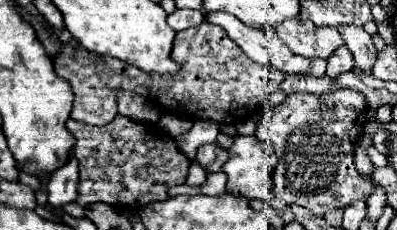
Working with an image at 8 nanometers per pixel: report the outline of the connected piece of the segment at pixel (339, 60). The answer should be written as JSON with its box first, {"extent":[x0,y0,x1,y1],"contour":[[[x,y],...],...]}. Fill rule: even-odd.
{"extent":[325,47,353,79],"contour":[[[341,47],[341,49],[337,49],[337,53],[333,57],[329,57],[325,75],[331,79],[337,79],[341,73],[347,73],[351,69],[353,69],[353,55],[349,53],[347,47]]]}

